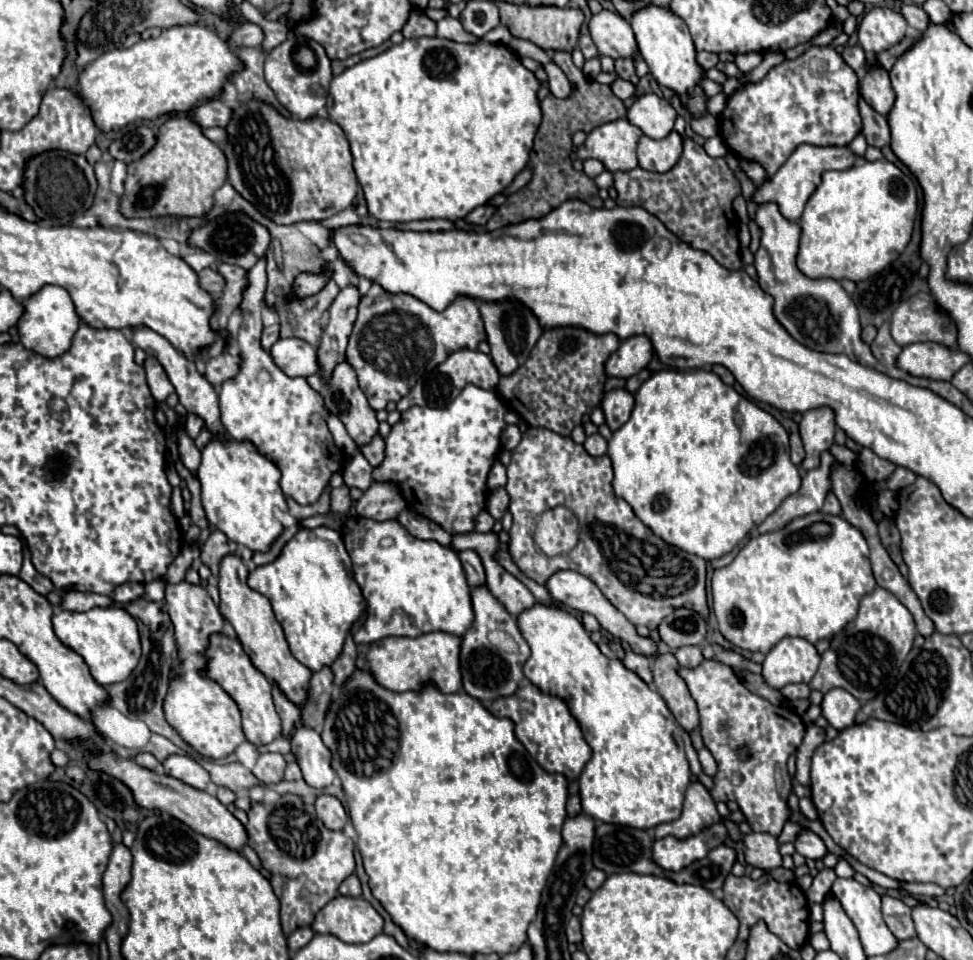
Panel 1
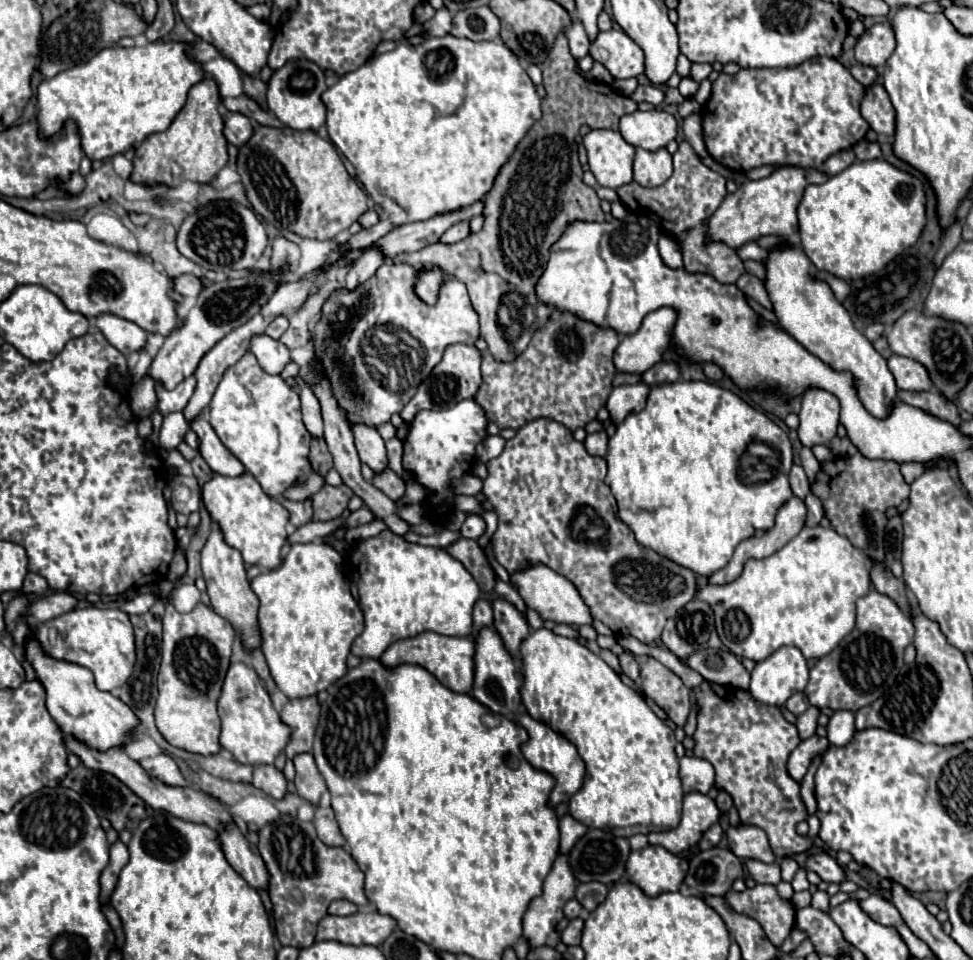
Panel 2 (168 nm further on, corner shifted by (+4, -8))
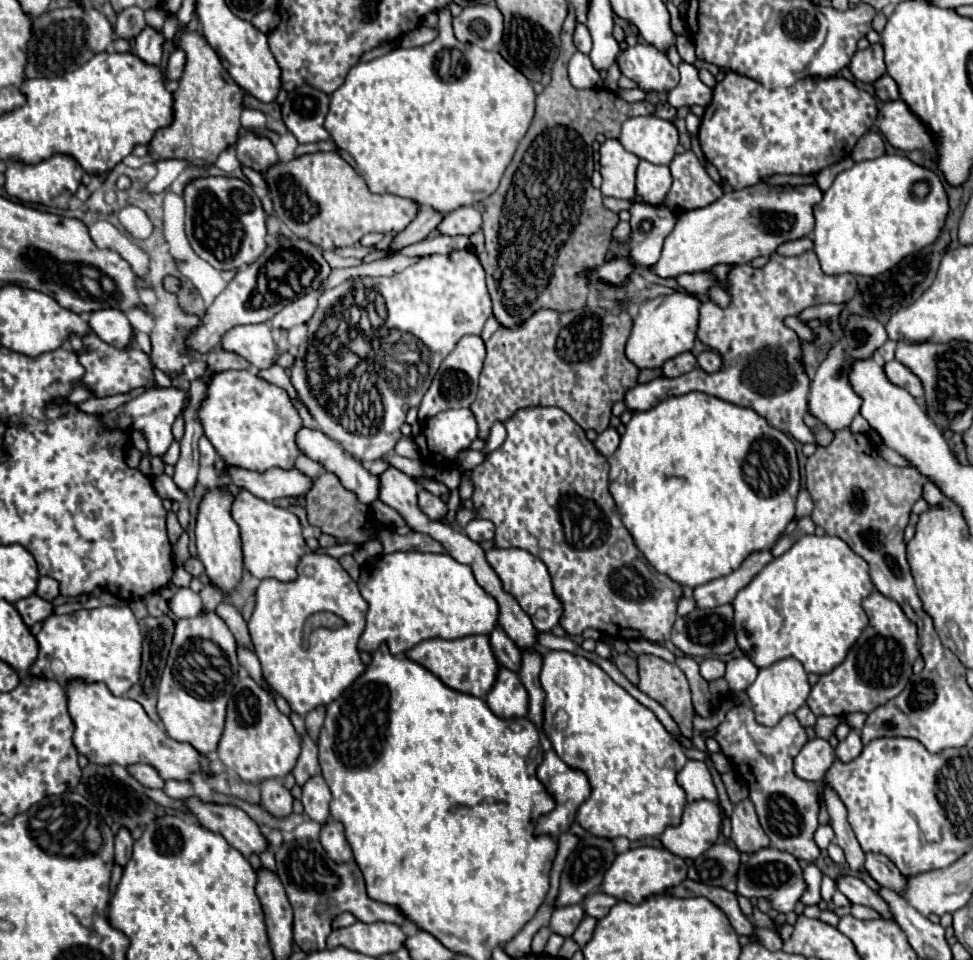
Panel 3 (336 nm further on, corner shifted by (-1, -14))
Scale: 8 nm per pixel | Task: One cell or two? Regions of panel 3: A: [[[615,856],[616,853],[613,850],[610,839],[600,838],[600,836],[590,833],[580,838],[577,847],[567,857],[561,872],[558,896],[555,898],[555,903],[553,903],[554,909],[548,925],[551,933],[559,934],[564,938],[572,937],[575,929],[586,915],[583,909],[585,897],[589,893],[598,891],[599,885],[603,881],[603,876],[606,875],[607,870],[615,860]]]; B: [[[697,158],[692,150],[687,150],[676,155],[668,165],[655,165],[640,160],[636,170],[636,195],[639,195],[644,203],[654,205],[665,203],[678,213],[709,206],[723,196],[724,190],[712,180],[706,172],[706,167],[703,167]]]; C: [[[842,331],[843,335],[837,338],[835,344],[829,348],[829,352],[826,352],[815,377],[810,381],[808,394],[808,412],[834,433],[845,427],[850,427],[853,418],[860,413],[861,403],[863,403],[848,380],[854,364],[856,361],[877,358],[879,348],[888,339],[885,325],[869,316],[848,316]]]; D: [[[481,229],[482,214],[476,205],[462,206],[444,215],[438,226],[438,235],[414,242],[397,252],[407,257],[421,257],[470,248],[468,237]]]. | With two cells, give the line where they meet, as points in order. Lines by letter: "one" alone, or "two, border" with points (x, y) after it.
A: two, border (582, 904), (572, 903), (554, 909)
B: two, border (668, 165), (671, 185), (664, 197), (664, 202)
C: one
D: two, border (438, 233), (453, 235), (468, 236)

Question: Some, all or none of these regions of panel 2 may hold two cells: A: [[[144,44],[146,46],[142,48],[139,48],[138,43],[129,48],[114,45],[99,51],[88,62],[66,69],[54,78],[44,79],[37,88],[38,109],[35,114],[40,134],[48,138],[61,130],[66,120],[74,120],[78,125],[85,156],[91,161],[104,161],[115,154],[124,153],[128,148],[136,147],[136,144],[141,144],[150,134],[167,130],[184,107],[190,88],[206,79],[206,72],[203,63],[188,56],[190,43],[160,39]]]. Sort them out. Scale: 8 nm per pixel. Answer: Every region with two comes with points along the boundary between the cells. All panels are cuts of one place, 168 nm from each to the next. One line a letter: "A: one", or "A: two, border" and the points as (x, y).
A: one

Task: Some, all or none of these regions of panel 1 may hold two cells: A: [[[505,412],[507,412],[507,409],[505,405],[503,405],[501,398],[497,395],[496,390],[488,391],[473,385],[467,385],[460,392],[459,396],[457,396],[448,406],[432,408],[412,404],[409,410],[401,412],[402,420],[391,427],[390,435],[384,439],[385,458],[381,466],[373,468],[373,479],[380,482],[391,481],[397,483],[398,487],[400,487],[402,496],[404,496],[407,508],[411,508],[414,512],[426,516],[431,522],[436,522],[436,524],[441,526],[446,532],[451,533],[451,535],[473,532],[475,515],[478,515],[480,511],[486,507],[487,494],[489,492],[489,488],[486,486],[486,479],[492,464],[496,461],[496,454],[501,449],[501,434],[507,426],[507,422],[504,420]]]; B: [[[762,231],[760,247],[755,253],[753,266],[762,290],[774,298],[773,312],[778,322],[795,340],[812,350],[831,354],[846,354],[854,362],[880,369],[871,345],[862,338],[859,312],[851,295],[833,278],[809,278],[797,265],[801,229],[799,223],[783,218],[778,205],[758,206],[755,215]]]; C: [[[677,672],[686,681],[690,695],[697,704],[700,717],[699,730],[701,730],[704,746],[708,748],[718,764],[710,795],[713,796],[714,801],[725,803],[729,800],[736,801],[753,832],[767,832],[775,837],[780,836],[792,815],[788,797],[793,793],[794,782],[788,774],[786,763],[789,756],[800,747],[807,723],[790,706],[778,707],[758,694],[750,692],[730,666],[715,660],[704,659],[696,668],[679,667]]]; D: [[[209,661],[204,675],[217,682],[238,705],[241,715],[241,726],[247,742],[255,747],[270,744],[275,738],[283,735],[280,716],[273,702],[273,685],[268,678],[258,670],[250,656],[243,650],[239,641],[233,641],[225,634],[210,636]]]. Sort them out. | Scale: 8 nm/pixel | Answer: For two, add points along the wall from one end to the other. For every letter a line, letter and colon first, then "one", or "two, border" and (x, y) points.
A: one
B: one
C: one
D: one

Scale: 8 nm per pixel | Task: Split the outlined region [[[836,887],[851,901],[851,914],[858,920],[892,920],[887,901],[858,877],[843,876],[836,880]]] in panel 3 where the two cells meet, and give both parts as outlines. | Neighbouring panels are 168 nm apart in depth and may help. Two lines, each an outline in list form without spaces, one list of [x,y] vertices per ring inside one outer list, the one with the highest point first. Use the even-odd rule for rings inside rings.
[[[843,876],[836,880],[836,887],[847,896],[851,904],[859,904],[873,908],[882,920],[892,920],[892,912],[887,901],[879,895],[879,892],[872,890],[858,877]]]
[[[852,904],[850,913],[850,916],[858,920],[880,919],[879,914],[877,914],[873,908],[859,904]]]

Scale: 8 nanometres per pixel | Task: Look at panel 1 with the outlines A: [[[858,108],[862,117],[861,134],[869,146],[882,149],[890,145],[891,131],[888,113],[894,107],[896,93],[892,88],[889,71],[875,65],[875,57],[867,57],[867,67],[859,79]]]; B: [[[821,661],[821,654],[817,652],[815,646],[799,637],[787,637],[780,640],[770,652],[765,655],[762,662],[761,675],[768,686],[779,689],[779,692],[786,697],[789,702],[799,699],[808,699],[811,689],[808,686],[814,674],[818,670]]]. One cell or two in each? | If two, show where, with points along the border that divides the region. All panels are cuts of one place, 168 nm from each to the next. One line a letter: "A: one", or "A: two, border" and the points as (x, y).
A: two, border (860, 93), (873, 109), (886, 117)
B: two, border (807, 683), (788, 683), (779, 689)

